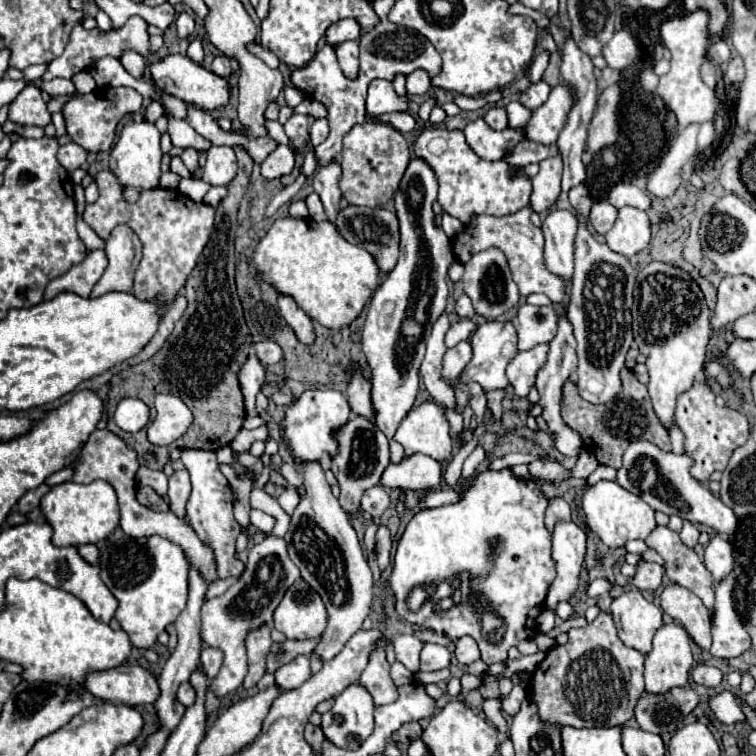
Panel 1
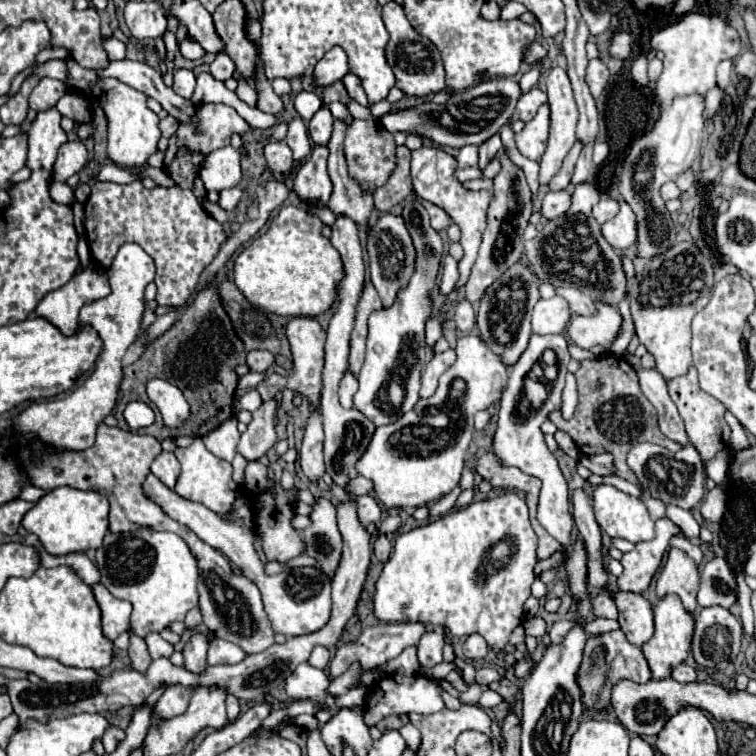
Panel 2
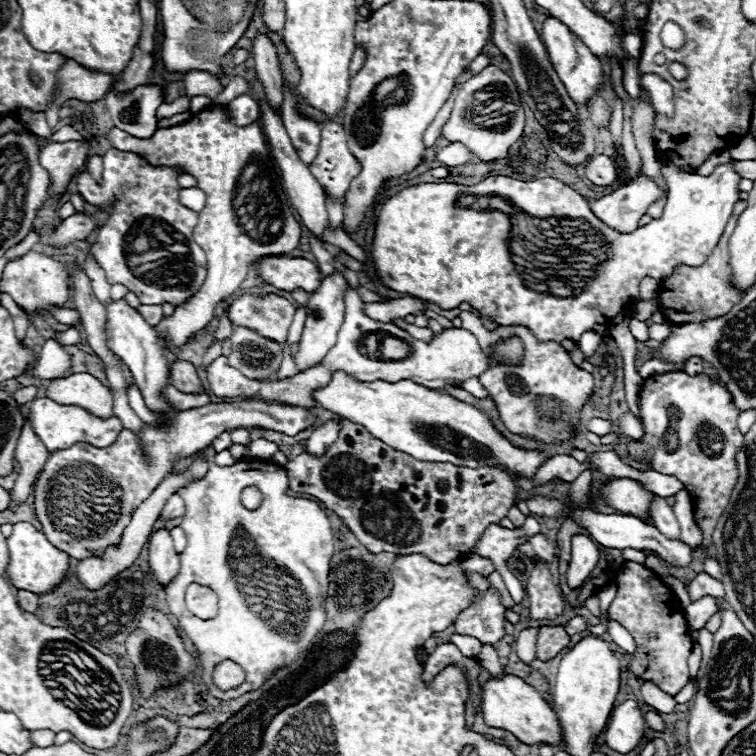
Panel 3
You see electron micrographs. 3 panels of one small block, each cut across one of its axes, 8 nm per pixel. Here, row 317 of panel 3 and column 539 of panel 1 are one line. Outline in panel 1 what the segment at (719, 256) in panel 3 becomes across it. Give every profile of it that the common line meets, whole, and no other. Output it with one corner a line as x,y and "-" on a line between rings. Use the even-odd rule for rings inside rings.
600,612
592,624
586,628
570,628
568,642
564,646
554,646
546,652
540,668
534,670
530,684
530,700
538,706
538,716
542,722
554,724
558,728
612,728
622,726
634,716
634,708
644,692
644,656
620,642
612,616

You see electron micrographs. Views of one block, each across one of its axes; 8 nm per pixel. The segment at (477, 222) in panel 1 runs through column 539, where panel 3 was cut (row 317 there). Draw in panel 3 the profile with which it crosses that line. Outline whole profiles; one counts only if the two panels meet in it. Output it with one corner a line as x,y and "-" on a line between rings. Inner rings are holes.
242,294
230,304
228,320
234,328
252,328
254,332
260,332
260,336
264,336
266,340
282,344
288,338
294,312
294,304
282,296

